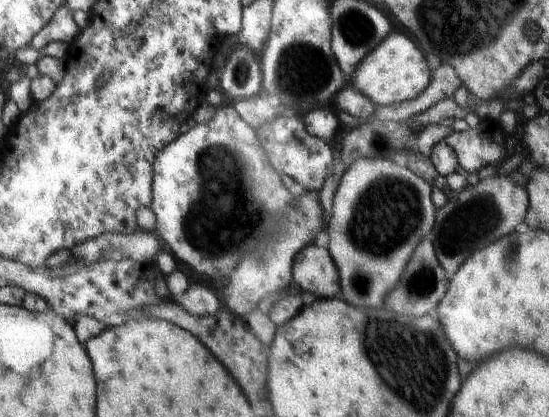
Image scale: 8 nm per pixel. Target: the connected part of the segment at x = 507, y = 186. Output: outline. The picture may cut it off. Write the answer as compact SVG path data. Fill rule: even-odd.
M495 174L457 193L458 196L448 198L444 206L436 209L436 220L430 234L436 258L448 279L474 252L519 231L523 227L529 205L525 188L518 186L506 175Z

